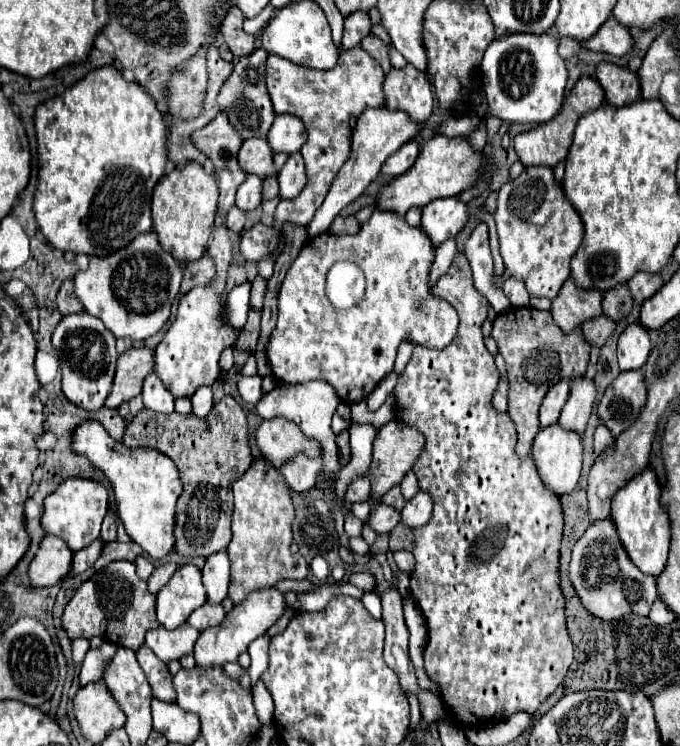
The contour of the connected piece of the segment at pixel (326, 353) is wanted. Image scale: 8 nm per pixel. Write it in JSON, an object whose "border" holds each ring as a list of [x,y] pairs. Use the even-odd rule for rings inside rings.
{"border":[[[375,208],[371,220],[365,222],[355,236],[323,232],[311,238],[293,260],[277,292],[279,318],[267,348],[275,382],[301,384],[309,380],[325,380],[337,390],[343,402],[353,404],[365,400],[373,392],[373,388],[393,370],[401,342],[409,340],[413,346],[437,350],[445,348],[457,334],[459,318],[449,302],[429,292],[429,272],[435,260],[435,250],[435,244],[419,226],[409,226],[405,218],[379,208]],[[337,260],[351,260],[365,274],[367,290],[365,300],[359,306],[335,308],[325,298],[325,276]]]}

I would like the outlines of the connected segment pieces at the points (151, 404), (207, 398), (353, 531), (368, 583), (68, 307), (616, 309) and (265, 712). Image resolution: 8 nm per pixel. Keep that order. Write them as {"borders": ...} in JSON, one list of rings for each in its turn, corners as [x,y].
{"borders":[[[[149,374],[143,384],[143,404],[145,408],[161,414],[171,414],[175,398],[171,398],[171,392],[163,386],[157,374]]],[[[205,386],[199,388],[199,390],[193,394],[191,402],[193,402],[193,414],[195,414],[195,416],[203,418],[205,414],[209,414],[209,410],[211,410],[211,406],[213,406],[213,392],[211,392],[211,388],[205,388]]],[[[349,510],[347,517],[344,522],[344,530],[346,534],[352,537],[362,536],[363,521],[355,517],[352,512]]],[[[367,572],[353,574],[349,582],[351,582],[351,584],[355,584],[355,586],[359,586],[359,588],[361,588],[361,590],[365,590],[365,592],[375,592],[375,578],[373,578],[371,574],[367,574]]],[[[65,280],[61,284],[61,290],[57,294],[57,308],[63,316],[67,314],[75,314],[75,312],[83,312],[83,304],[77,300],[75,296],[75,288],[73,288],[73,280]]],[[[619,284],[607,290],[603,296],[603,314],[613,318],[615,322],[625,318],[631,312],[631,306],[633,306],[633,298],[627,284]]],[[[257,680],[253,682],[251,692],[253,692],[253,702],[255,702],[261,724],[271,724],[273,722],[273,702],[271,702],[271,696],[267,694],[267,688],[263,686],[261,680]]]]}

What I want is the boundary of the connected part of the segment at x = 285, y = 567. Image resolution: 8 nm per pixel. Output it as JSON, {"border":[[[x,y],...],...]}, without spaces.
{"border":[[[259,454],[249,470],[233,482],[235,510],[233,510],[233,540],[227,548],[231,558],[231,582],[229,596],[233,604],[243,602],[251,590],[263,586],[275,586],[279,580],[303,580],[307,576],[307,562],[303,556],[291,554],[289,546],[293,540],[293,502],[289,494],[289,484],[283,474],[271,466],[271,462]]]}

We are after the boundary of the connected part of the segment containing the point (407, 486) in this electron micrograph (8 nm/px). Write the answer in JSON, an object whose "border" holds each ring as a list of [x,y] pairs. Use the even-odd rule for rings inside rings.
{"border":[[[409,472],[403,482],[401,482],[401,490],[403,490],[403,496],[405,500],[411,500],[417,492],[419,492],[419,484],[417,484],[417,476],[413,472]]]}

